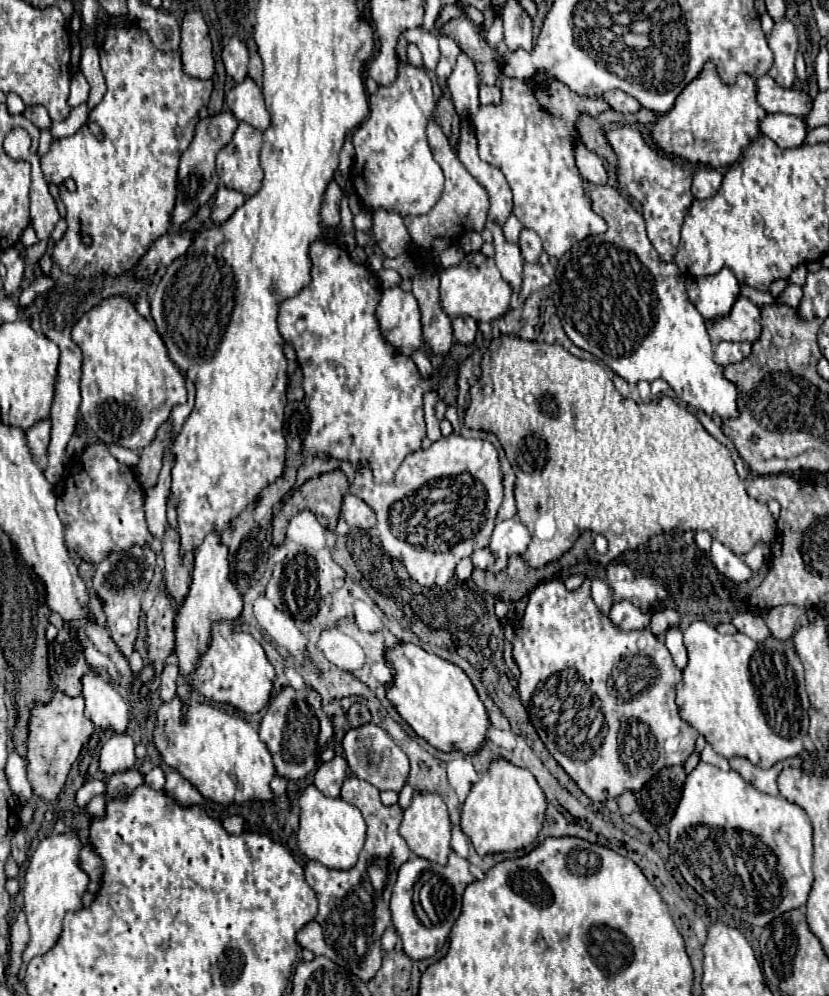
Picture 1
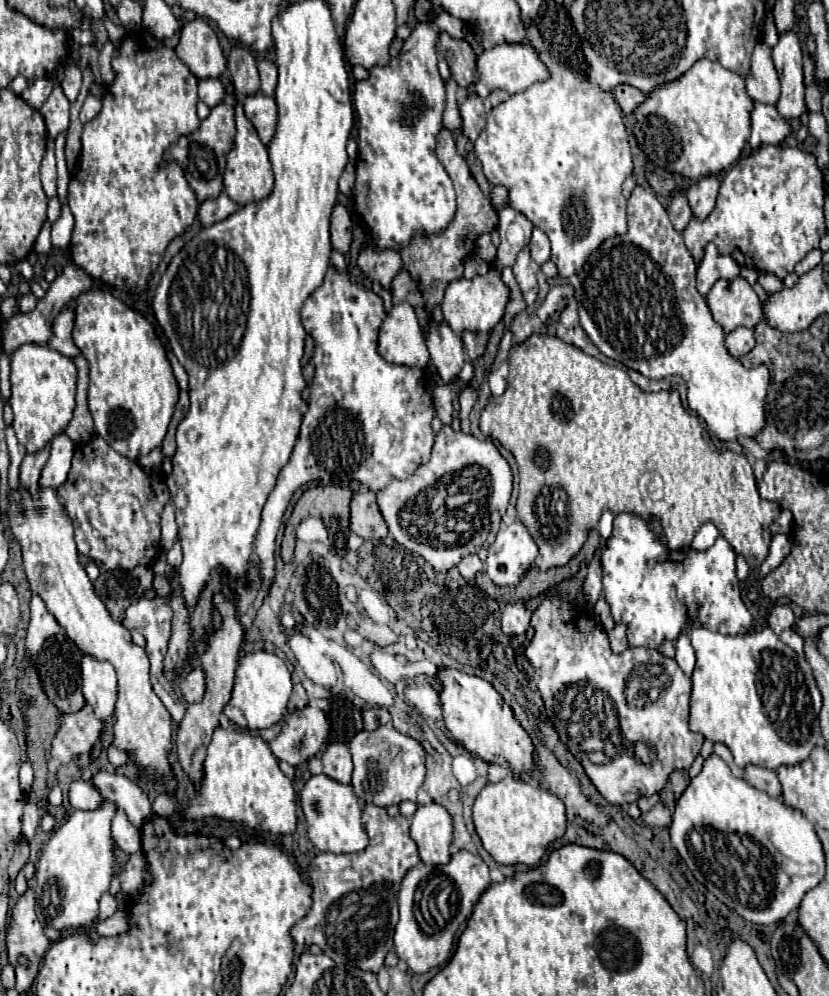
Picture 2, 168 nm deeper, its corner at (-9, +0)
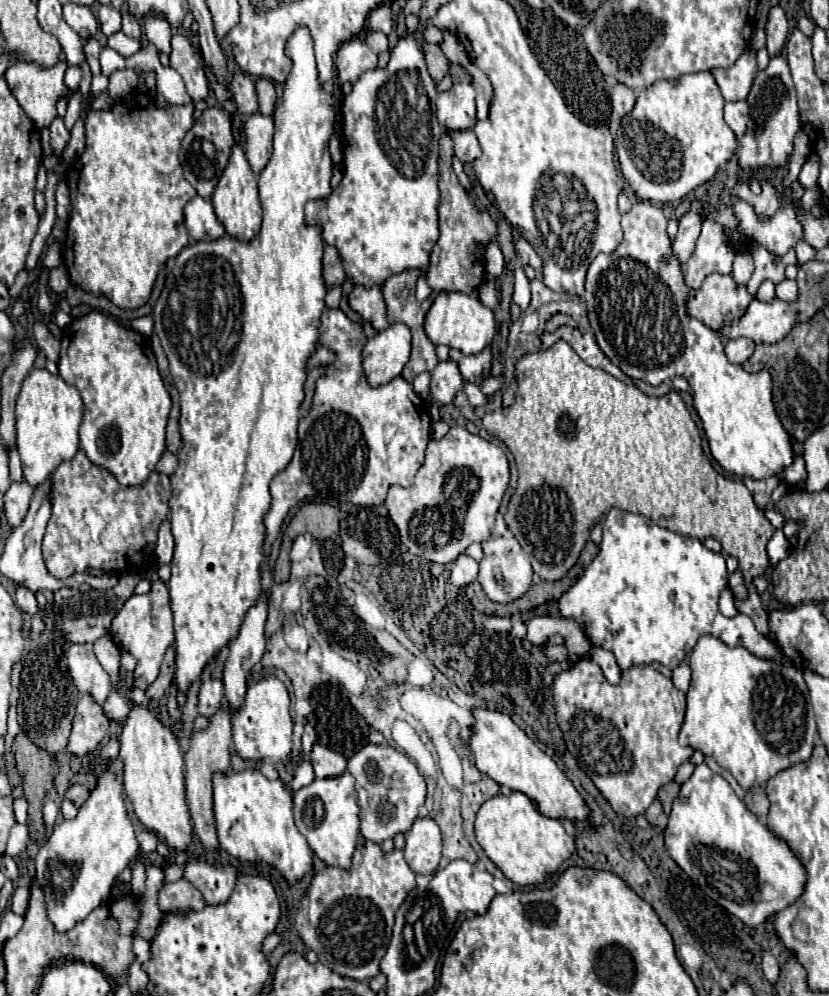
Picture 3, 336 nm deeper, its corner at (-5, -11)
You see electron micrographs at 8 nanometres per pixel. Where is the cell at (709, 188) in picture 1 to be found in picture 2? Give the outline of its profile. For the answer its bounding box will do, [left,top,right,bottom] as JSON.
[689,177,721,219]

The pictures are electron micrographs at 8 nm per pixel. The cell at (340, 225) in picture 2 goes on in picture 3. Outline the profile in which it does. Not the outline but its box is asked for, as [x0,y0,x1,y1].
[323,246,345,288]

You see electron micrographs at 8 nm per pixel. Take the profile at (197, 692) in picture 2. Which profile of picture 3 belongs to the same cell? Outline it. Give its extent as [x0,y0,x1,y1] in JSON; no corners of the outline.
[199,678,225,716]

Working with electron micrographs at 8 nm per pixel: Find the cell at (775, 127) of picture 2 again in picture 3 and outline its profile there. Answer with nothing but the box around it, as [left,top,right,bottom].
[725,100,749,138]

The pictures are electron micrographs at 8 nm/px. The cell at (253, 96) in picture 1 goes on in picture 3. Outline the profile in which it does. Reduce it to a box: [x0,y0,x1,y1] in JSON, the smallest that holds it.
[245,112,275,174]

